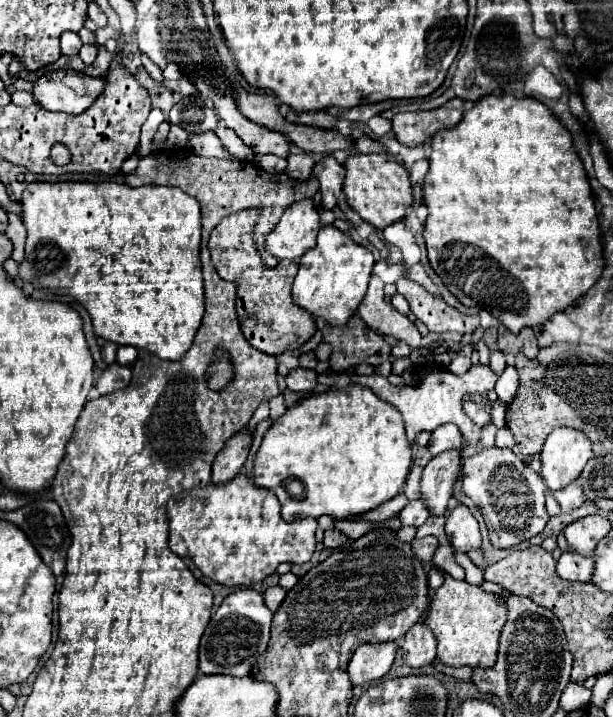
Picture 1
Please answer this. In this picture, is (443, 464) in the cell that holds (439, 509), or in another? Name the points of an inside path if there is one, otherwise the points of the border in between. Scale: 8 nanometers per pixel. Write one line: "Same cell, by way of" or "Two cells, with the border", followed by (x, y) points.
Same cell, by way of (443, 488), (450, 469)

